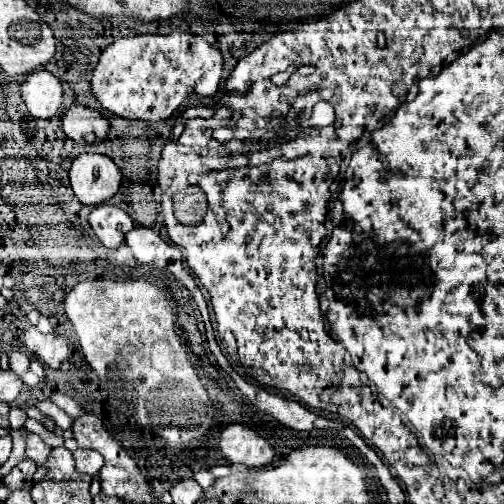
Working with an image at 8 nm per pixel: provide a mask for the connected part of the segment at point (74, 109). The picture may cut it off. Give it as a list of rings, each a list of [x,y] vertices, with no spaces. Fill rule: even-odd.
[[[73,104],[61,118],[61,126],[69,138],[77,144],[85,144],[87,134],[95,134],[97,140],[105,140],[109,134],[109,118],[105,118],[99,110]]]

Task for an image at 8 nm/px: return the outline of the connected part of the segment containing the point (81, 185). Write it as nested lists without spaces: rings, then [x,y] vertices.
[[[79,154],[69,170],[69,182],[81,204],[97,206],[111,200],[121,188],[119,166],[103,154]]]

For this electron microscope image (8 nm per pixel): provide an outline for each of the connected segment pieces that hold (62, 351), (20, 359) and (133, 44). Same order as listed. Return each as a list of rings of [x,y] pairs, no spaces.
[[[31,326],[29,330],[25,330],[23,344],[33,356],[37,356],[43,364],[51,368],[59,368],[59,364],[71,356],[71,346],[65,336],[55,332],[43,334],[39,332],[37,326]]]
[[[7,350],[7,356],[9,356],[9,362],[11,362],[11,370],[15,372],[15,374],[23,374],[23,372],[27,372],[29,370],[29,356],[27,354],[23,354],[23,352],[19,352],[19,350]]]
[[[137,34],[115,40],[99,58],[91,76],[101,106],[123,118],[165,120],[187,96],[213,96],[223,74],[223,54],[199,34]]]

